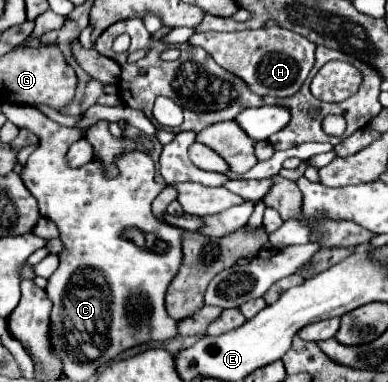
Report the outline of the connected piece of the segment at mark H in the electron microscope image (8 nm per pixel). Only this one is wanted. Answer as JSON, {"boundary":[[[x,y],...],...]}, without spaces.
{"boundary":[[[280,26],[242,32],[198,32],[190,38],[190,44],[204,48],[222,68],[246,80],[252,92],[276,98],[286,98],[300,90],[314,66],[316,50],[316,44],[312,44],[308,38]]]}

